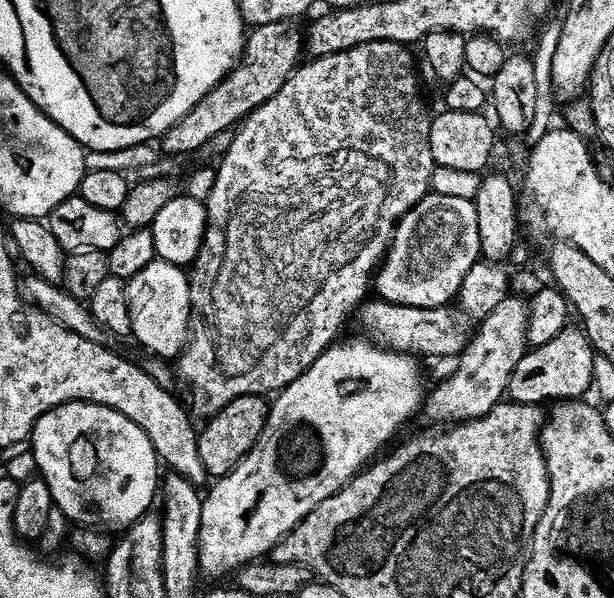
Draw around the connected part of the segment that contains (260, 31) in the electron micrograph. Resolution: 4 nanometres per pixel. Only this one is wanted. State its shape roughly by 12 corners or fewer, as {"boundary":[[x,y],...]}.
{"boundary":[[255,25],[238,63],[161,151],[197,153],[274,98],[302,60],[302,32]]}

